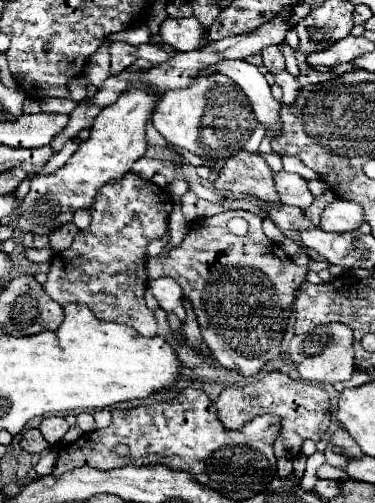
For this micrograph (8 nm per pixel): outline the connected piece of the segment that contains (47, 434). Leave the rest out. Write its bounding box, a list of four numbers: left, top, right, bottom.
[39,416,69,444]

